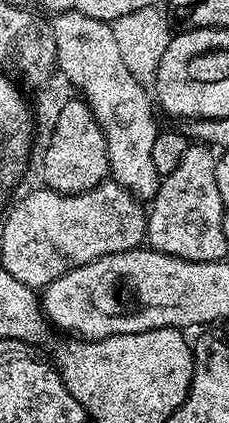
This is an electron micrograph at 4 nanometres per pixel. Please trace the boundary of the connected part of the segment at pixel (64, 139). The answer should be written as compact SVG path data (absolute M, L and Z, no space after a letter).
M70 98L55 123L50 140L43 147L44 180L47 187L67 196L92 190L109 179L108 151L102 126L98 126L92 107L83 98Z

